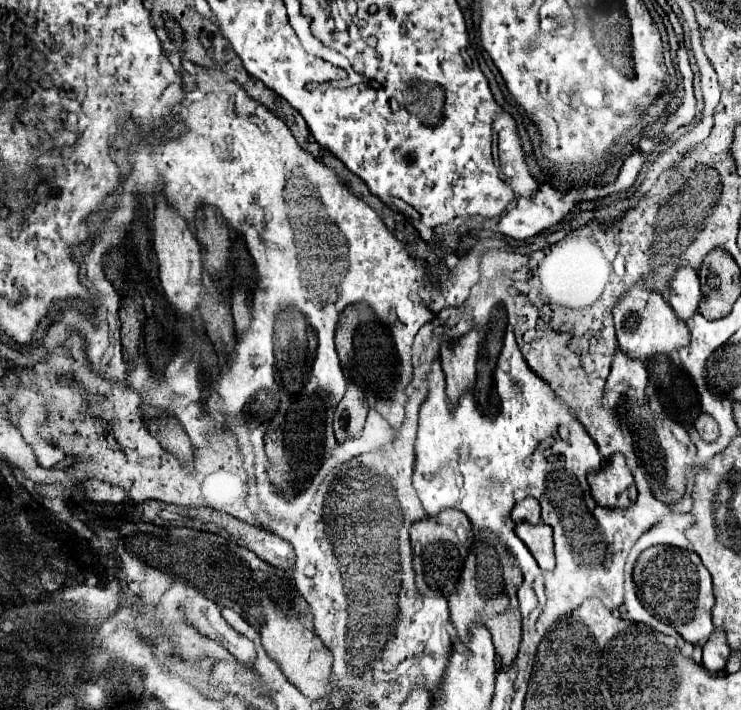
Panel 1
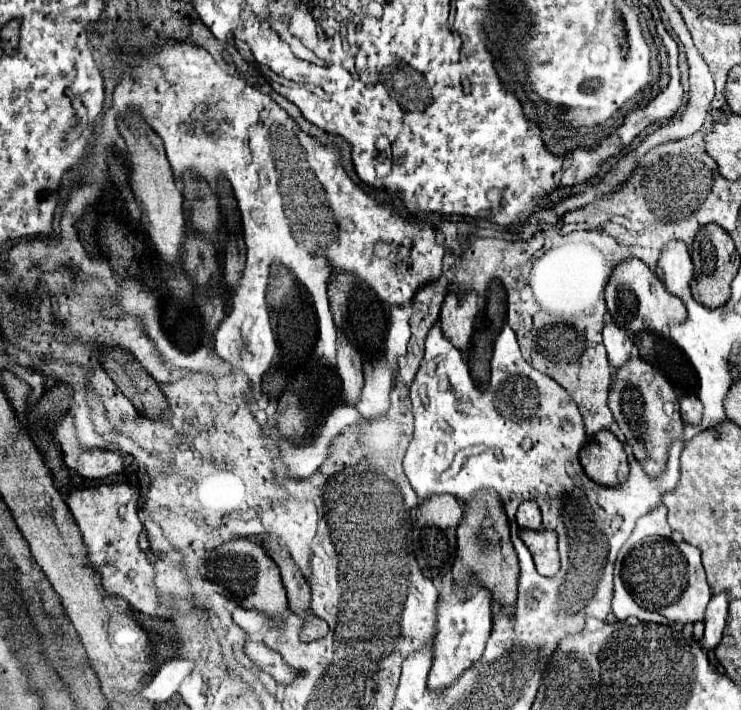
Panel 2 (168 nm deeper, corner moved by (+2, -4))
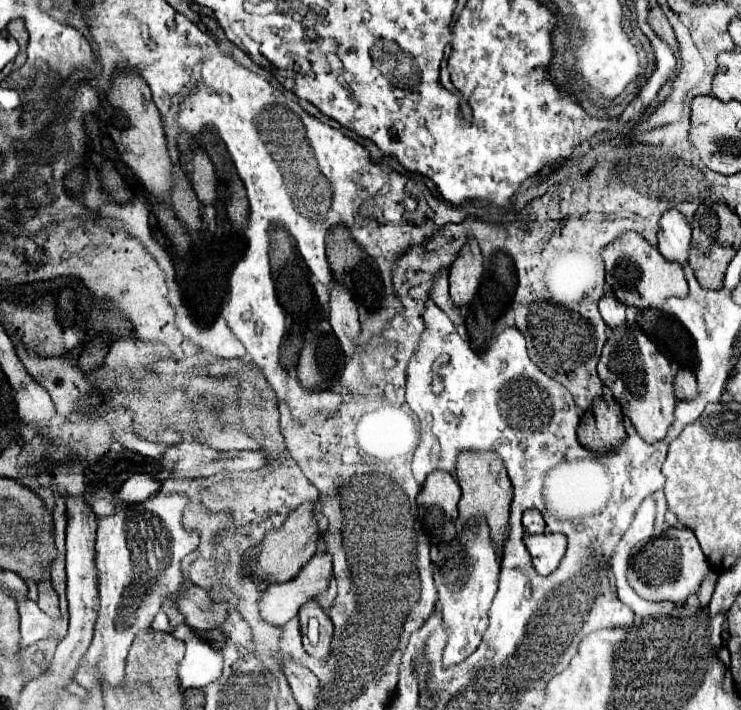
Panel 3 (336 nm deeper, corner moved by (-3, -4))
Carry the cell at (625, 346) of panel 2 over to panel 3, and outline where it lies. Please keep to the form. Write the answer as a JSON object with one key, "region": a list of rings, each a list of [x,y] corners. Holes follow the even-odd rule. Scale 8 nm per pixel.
{"region":[[[607,292],[607,294],[599,300],[599,312],[601,312],[605,324],[607,324],[611,330],[615,330],[615,328],[619,328],[619,326],[625,324],[625,306],[621,306],[621,304],[617,302],[617,298],[613,298],[611,292]]]}

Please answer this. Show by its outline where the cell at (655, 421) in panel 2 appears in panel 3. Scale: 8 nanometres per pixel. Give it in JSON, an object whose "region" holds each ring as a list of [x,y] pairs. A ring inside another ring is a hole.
{"region":[[[637,326],[615,328],[609,332],[609,340],[603,348],[597,370],[601,382],[613,392],[613,398],[621,404],[623,414],[631,420],[639,436],[647,444],[663,440],[675,420],[677,398],[673,394],[675,374],[671,370],[671,364],[655,348],[655,344]]]}

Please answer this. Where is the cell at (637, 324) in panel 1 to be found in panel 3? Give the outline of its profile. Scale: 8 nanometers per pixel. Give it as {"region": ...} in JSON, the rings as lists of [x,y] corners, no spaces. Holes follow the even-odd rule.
{"region":[[[635,232],[623,234],[623,238],[611,242],[603,252],[607,286],[615,294],[615,298],[625,306],[635,306],[639,310],[657,308],[661,310],[669,298],[687,298],[687,280],[683,276],[683,268],[679,264],[667,262],[655,246],[643,240]]]}

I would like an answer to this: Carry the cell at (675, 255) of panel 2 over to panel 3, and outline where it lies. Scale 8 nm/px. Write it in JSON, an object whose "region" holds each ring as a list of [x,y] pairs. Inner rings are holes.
{"region":[[[667,210],[663,214],[663,234],[659,238],[659,252],[671,262],[679,262],[681,266],[689,260],[691,246],[691,226],[677,210]]]}

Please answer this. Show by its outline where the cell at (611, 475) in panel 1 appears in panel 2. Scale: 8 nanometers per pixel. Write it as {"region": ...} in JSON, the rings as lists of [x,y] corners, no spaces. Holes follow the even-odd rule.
{"region":[[[600,430],[580,450],[584,472],[600,484],[620,484],[628,476],[628,458],[622,442],[610,432]]]}

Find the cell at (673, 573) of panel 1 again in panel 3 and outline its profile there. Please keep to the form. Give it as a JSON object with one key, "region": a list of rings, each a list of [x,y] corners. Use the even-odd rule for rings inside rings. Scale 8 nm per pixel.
{"region":[[[669,528],[663,536],[651,538],[651,540],[647,542],[647,546],[641,550],[641,554],[643,554],[643,556],[639,556],[639,558],[643,558],[643,568],[639,568],[639,566],[635,568],[635,570],[641,570],[641,574],[635,574],[635,580],[629,580],[629,582],[631,582],[633,590],[635,590],[641,598],[645,598],[645,600],[649,600],[649,602],[673,602],[673,604],[681,606],[681,604],[687,602],[687,598],[689,598],[691,594],[697,594],[697,592],[699,592],[703,580],[709,576],[707,558],[705,558],[705,554],[701,552],[695,534],[693,534],[689,528]]]}

